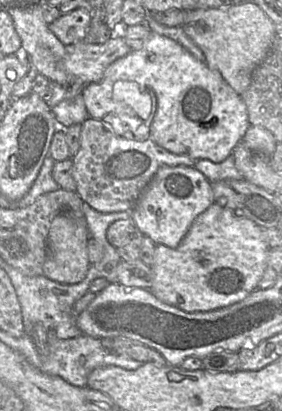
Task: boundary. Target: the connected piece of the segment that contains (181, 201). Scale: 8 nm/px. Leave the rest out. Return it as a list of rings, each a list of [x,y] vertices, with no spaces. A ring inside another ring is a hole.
[[[161,167],[130,211],[137,228],[155,245],[179,246],[193,221],[214,203],[211,183],[193,167]]]

